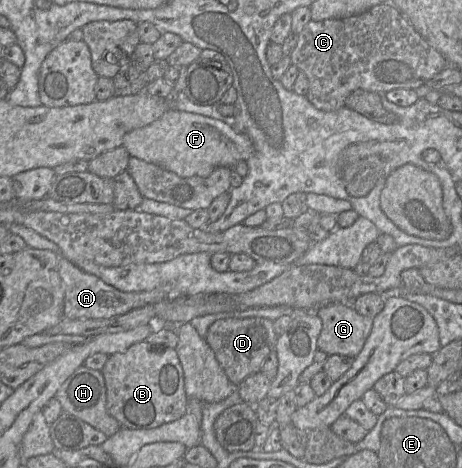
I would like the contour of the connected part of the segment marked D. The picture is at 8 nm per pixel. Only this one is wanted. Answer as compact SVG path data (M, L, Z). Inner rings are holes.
M247 317L215 321L209 327L205 340L213 350L228 379L237 386L246 377L260 371L265 358L274 349L277 337L272 320Z

